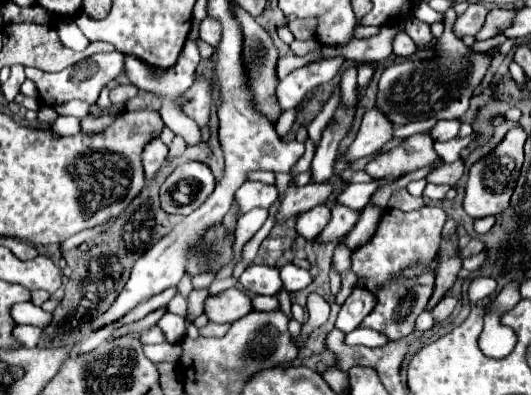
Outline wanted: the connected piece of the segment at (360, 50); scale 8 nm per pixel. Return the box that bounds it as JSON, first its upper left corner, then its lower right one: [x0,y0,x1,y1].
[322,22,404,62]

